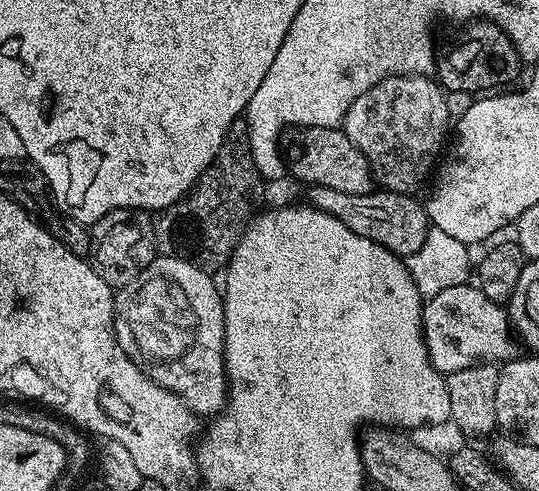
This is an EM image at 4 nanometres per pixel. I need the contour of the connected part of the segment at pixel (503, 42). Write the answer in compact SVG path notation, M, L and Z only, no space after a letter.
M475 20L455 46L442 51L437 62L437 81L444 91L465 92L472 96L487 96L492 92L502 91L519 74L521 59L514 42L497 24L486 20Z

